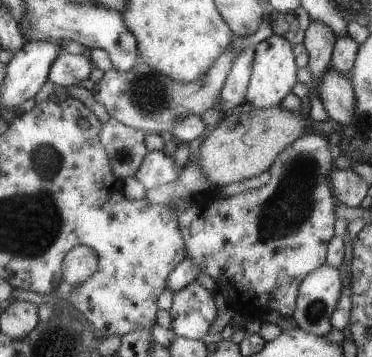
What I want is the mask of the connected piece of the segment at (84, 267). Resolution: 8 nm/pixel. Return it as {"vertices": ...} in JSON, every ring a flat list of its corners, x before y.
{"vertices":[[77,246,63,260,63,281,76,288,84,285,100,270,97,252,89,246]]}

